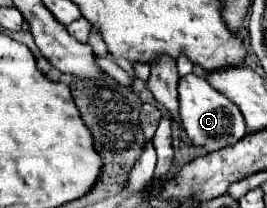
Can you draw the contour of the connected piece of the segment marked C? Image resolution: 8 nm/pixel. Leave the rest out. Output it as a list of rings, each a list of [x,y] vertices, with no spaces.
[[[187,74],[179,80],[179,104],[181,104],[181,122],[187,132],[189,142],[203,152],[215,152],[227,148],[247,136],[247,124],[241,110],[219,90],[215,90],[203,76]]]

